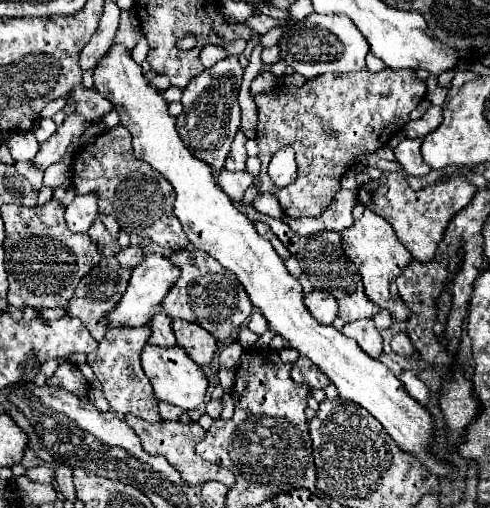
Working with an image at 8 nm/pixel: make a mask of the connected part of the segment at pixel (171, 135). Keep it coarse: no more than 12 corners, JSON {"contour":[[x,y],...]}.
{"contour":[[124,44],[94,88],[172,184],[194,248],[236,274],[294,350],[440,476],[432,416],[380,360],[314,322],[300,282],[182,146]]}

